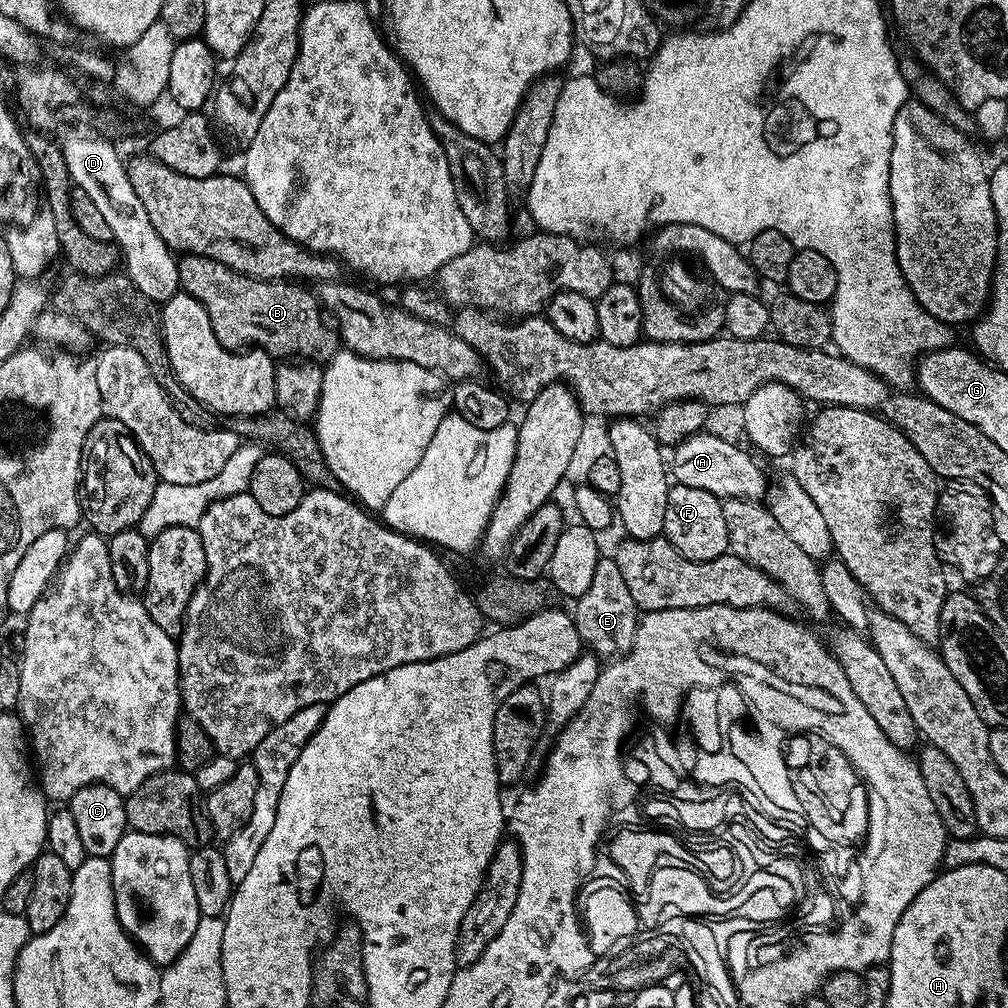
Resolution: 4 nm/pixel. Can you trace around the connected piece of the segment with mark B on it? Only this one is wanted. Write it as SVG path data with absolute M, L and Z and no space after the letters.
M184 254L178 263L181 289L202 302L206 314L210 314L214 334L224 348L251 350L258 347L274 358L313 360L321 366L327 365L341 351L340 333L326 319L317 293L308 289L311 287L287 279L259 280L205 256Z

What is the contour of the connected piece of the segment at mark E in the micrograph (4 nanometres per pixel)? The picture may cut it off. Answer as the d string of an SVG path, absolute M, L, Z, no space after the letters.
M601 557L594 568L593 581L586 594L579 596L575 604L576 608L573 607L572 610L575 629L587 649L601 658L621 657L631 650L642 613L630 596L630 590L613 557Z

